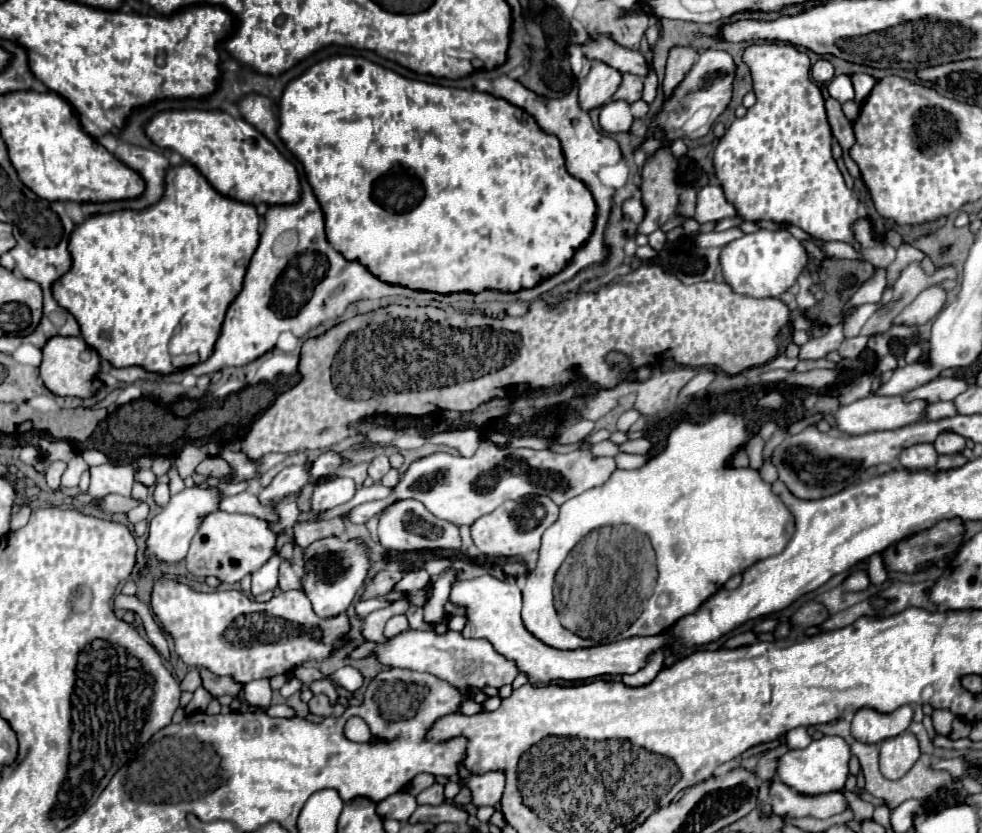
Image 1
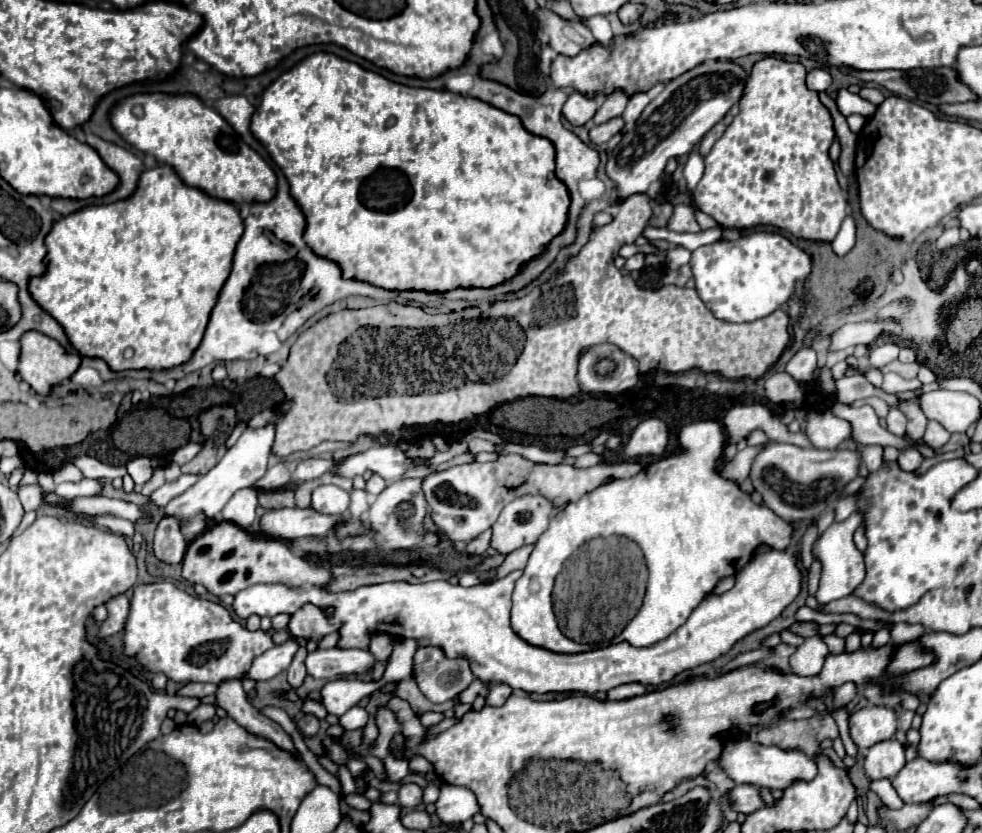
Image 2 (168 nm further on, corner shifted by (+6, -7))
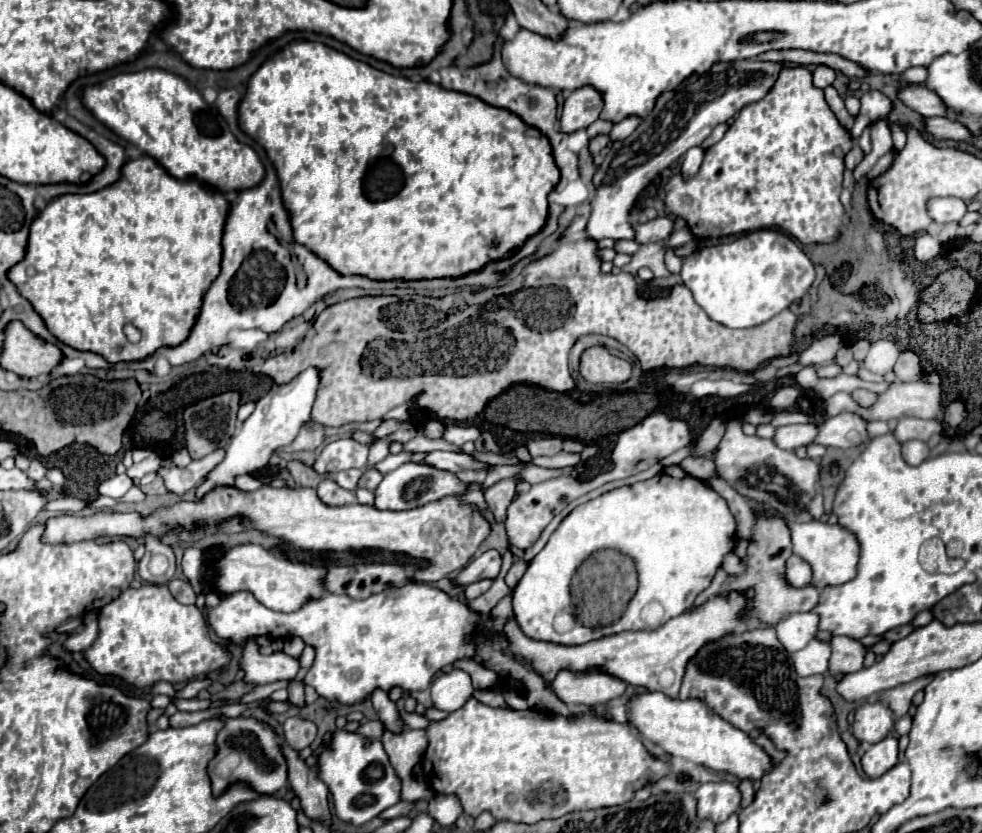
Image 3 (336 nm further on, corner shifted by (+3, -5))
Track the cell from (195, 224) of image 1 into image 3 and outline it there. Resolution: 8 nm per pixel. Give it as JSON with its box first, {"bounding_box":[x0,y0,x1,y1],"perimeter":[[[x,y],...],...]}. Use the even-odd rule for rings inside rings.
{"bounding_box":[8,156,228,362],"perimeter":[[[140,156],[136,160],[126,160],[122,166],[122,174],[118,182],[92,192],[92,194],[62,194],[50,200],[44,210],[40,210],[34,216],[34,222],[30,224],[30,238],[26,244],[26,258],[18,264],[14,264],[8,270],[10,282],[16,286],[16,290],[34,306],[34,310],[40,314],[40,318],[46,322],[46,328],[64,344],[76,348],[76,350],[88,350],[104,356],[108,362],[122,362],[122,360],[144,360],[152,352],[156,352],[162,346],[176,346],[184,342],[196,322],[196,316],[202,306],[202,296],[208,290],[208,286],[214,282],[214,278],[220,274],[220,260],[222,260],[222,230],[224,220],[228,214],[228,200],[224,194],[212,186],[206,186],[198,180],[178,180],[170,176],[162,166],[156,164],[150,156]],[[124,324],[134,324],[140,328],[142,338],[138,344],[130,344],[122,332]]]}

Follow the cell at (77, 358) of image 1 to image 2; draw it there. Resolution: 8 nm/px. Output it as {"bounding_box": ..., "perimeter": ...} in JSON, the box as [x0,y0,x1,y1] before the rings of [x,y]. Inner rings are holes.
{"bounding_box":[19,332,81,396],"perimeter":[[[25,332],[21,338],[21,360],[19,360],[19,376],[41,396],[49,396],[55,386],[63,380],[69,380],[77,368],[81,366],[81,354],[67,352],[57,340],[43,336],[41,332]]]}

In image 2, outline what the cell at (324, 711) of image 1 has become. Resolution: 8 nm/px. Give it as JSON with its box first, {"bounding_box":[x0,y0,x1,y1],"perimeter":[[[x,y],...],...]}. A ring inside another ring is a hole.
{"bounding_box":[297,714,319,736],"perimeter":[[[313,714],[301,716],[301,718],[297,720],[297,724],[299,724],[299,728],[301,728],[307,736],[313,736],[313,734],[319,732],[319,718],[313,716]]]}

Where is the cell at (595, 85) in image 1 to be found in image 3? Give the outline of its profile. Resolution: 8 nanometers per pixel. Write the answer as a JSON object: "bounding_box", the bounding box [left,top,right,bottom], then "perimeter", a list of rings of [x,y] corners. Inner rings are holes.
{"bounding_box":[560,86,600,132],"perimeter":[[[584,86],[574,90],[566,100],[560,116],[560,130],[562,132],[576,132],[588,128],[594,120],[598,120],[598,110],[586,110],[588,102],[596,102],[600,106],[600,94],[592,86]]]}

